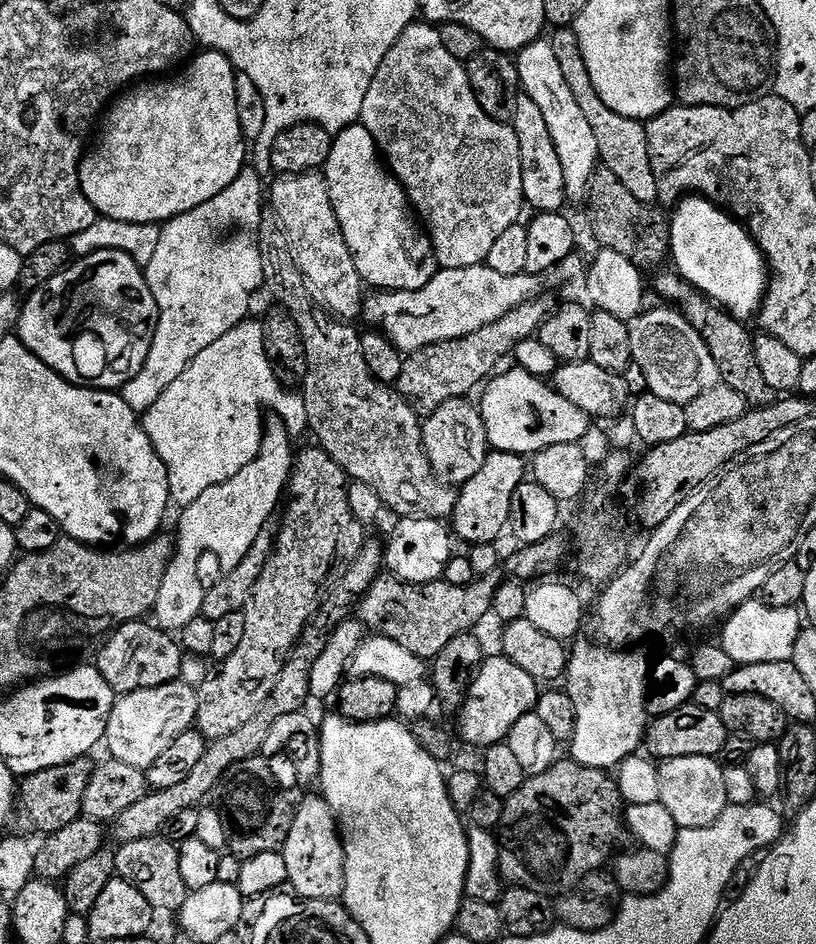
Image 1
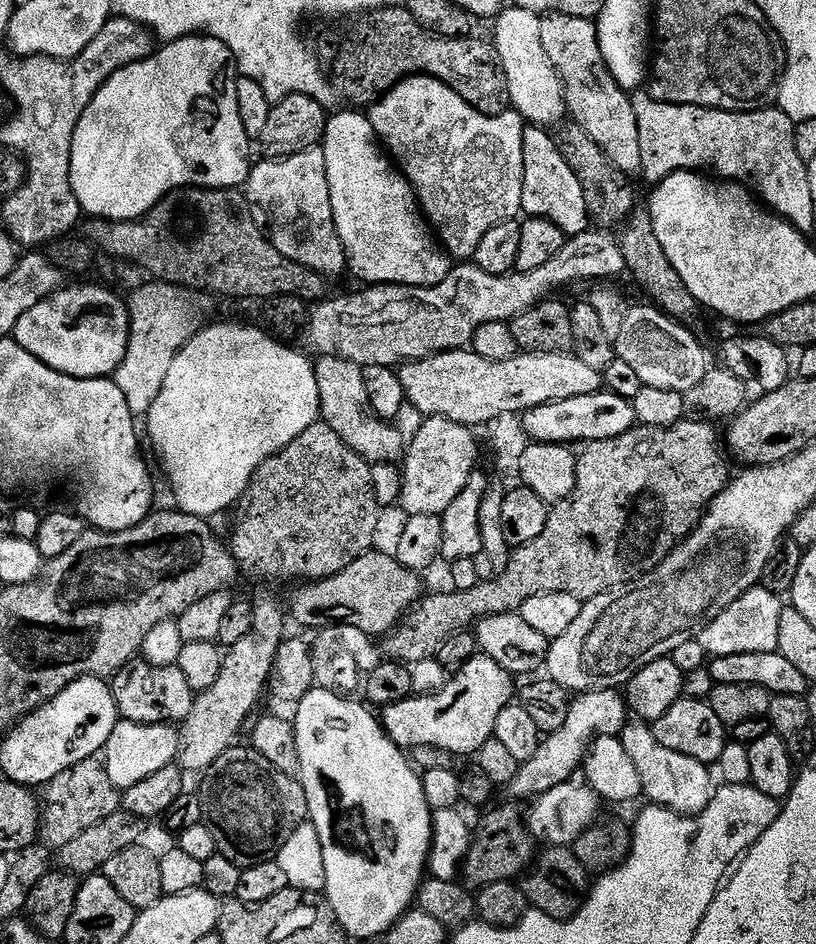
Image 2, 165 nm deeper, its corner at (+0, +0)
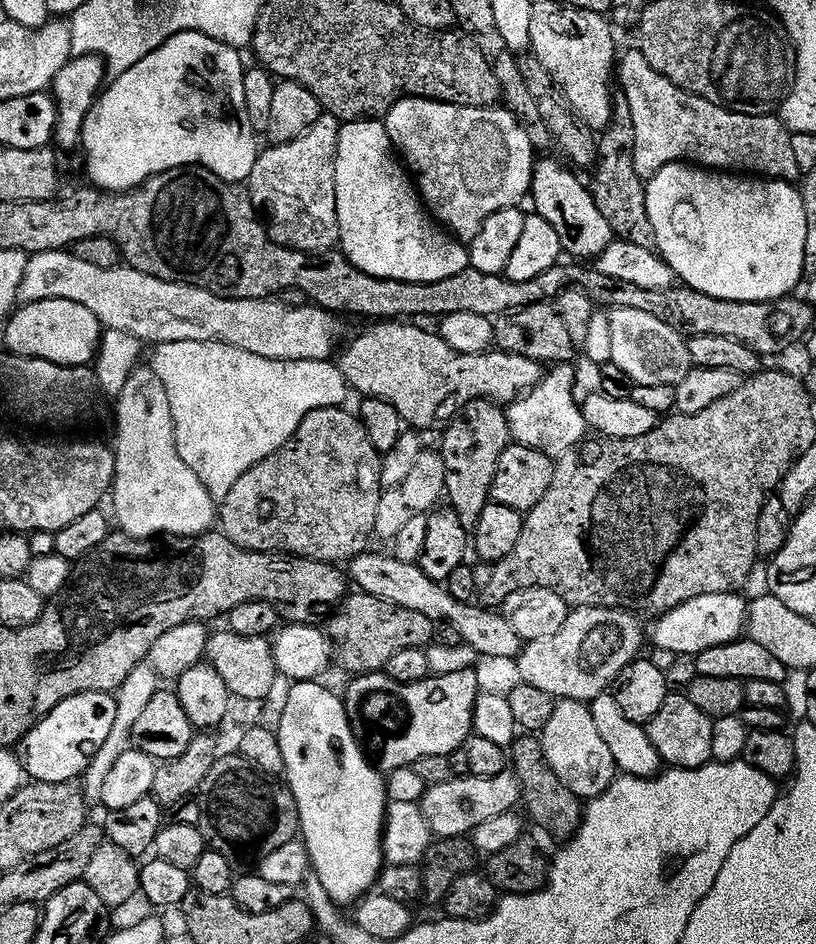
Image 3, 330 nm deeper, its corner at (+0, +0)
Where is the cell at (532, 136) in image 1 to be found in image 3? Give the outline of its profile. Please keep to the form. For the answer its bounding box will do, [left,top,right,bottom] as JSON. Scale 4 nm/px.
[530,160,614,262]

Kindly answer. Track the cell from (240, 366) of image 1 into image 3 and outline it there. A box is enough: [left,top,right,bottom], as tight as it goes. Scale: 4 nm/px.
[150,342,350,502]

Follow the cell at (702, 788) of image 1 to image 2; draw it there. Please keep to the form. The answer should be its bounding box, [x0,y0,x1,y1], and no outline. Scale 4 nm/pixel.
[619,722,714,814]

